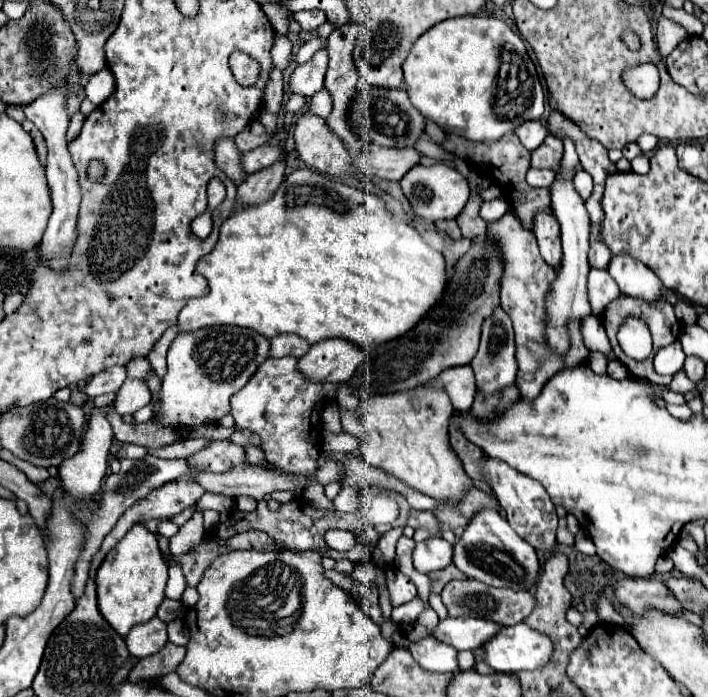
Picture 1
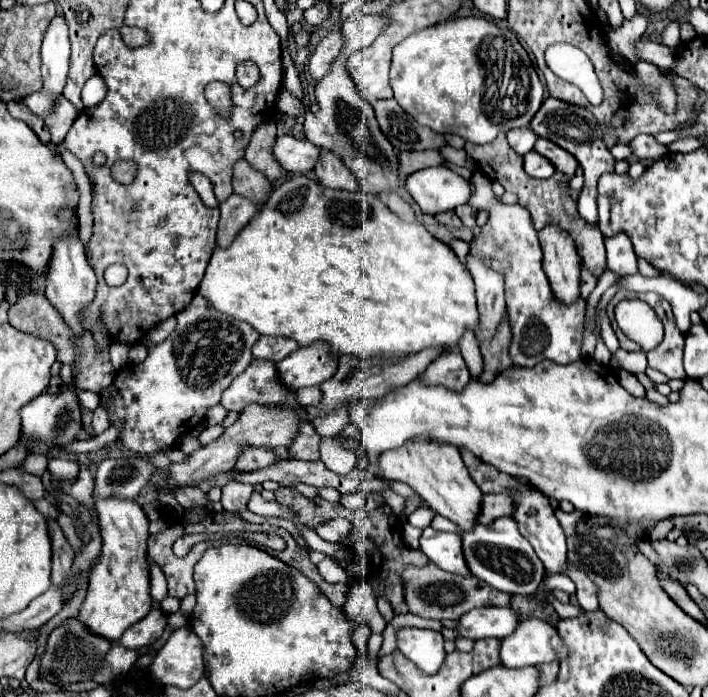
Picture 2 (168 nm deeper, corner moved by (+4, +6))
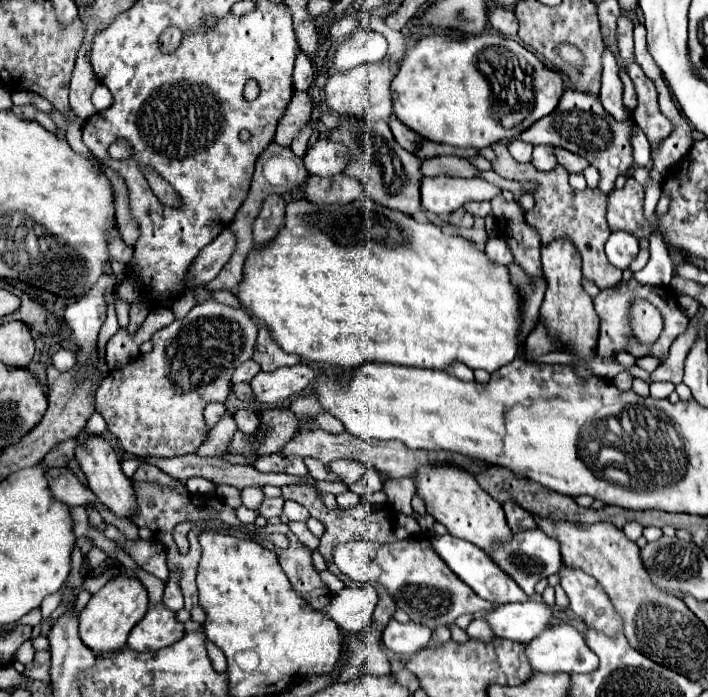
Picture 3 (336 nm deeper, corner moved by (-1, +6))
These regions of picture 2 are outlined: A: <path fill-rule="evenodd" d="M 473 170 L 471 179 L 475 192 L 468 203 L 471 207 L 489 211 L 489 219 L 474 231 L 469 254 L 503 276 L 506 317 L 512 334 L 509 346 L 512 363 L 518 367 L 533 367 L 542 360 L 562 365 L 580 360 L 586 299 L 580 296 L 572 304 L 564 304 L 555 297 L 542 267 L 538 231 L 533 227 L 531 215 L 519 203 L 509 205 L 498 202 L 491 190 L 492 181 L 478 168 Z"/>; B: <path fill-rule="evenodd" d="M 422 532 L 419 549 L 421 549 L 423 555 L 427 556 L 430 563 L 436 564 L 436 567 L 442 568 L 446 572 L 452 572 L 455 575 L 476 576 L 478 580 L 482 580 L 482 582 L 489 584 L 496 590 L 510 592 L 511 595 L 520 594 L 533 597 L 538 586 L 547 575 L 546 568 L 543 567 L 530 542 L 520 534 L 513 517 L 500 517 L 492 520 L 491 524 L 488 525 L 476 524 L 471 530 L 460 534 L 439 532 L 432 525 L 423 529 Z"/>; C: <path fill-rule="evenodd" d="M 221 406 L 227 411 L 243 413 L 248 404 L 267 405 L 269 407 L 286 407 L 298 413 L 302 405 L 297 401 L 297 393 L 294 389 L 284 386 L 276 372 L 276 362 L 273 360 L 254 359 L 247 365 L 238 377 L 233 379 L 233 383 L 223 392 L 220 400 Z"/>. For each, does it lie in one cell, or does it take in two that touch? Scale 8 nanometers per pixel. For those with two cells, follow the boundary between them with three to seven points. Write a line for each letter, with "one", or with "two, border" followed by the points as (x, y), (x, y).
A: one
B: two, border (461, 532), (462, 555), (470, 574)
C: one

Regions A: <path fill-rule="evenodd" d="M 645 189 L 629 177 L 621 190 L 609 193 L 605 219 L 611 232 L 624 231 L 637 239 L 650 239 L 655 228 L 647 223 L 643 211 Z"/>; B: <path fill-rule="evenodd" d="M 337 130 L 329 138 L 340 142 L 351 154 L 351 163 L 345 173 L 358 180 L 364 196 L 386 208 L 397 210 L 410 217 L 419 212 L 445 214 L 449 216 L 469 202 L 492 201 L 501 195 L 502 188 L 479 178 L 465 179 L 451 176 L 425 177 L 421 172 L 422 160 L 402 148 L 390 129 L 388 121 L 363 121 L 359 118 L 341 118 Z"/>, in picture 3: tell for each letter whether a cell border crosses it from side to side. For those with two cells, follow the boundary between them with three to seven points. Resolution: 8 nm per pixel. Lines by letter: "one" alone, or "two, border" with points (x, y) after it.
A: one
B: two, border (425, 177), (420, 182), (420, 205), (423, 211)

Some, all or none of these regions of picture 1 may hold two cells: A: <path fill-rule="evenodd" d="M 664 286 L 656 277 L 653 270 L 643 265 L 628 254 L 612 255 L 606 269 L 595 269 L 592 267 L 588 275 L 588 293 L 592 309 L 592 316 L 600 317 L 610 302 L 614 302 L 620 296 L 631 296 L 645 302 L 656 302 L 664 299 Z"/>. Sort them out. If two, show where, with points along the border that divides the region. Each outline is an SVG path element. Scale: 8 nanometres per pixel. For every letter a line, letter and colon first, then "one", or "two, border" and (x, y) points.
A: two, border (606, 268), (606, 271), (623, 295)

